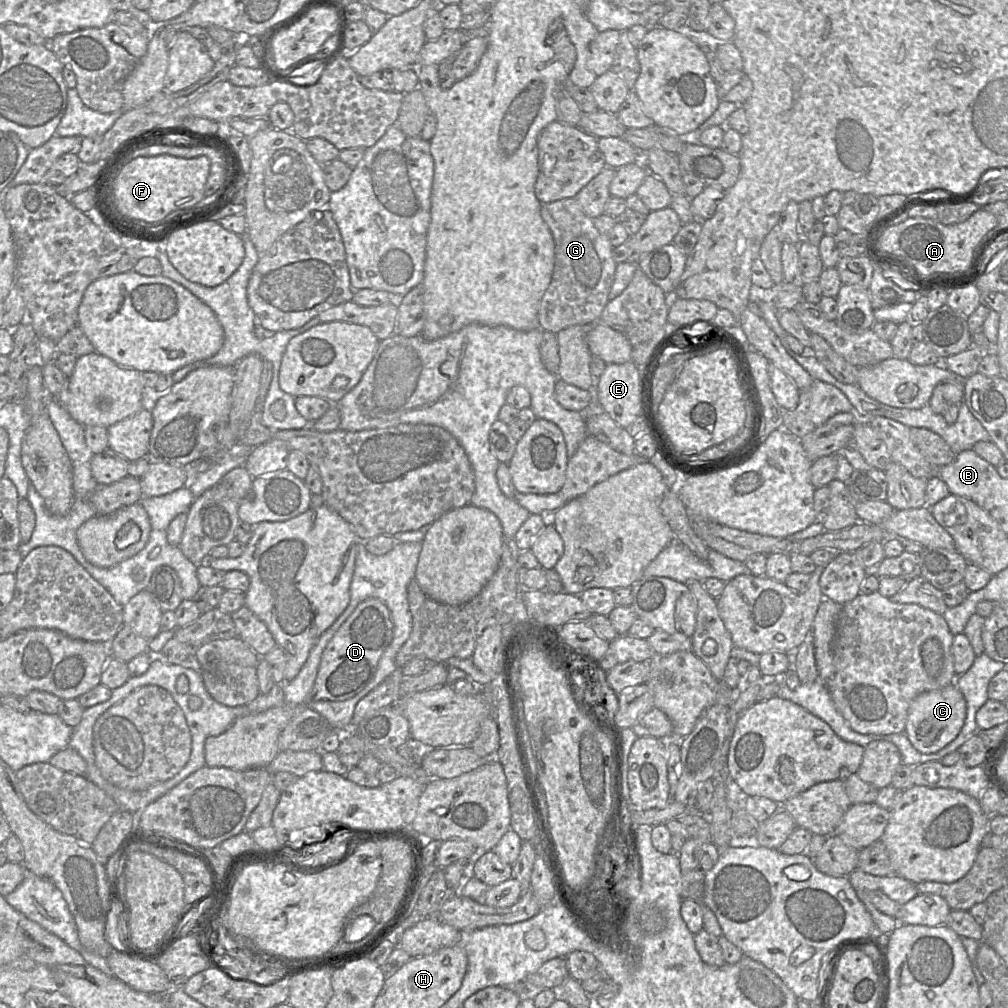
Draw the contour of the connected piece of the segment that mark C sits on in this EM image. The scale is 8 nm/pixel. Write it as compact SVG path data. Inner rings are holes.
M954 683L942 689L923 692L910 704L905 734L919 752L936 753L957 737L964 725L966 714L965 697Z

